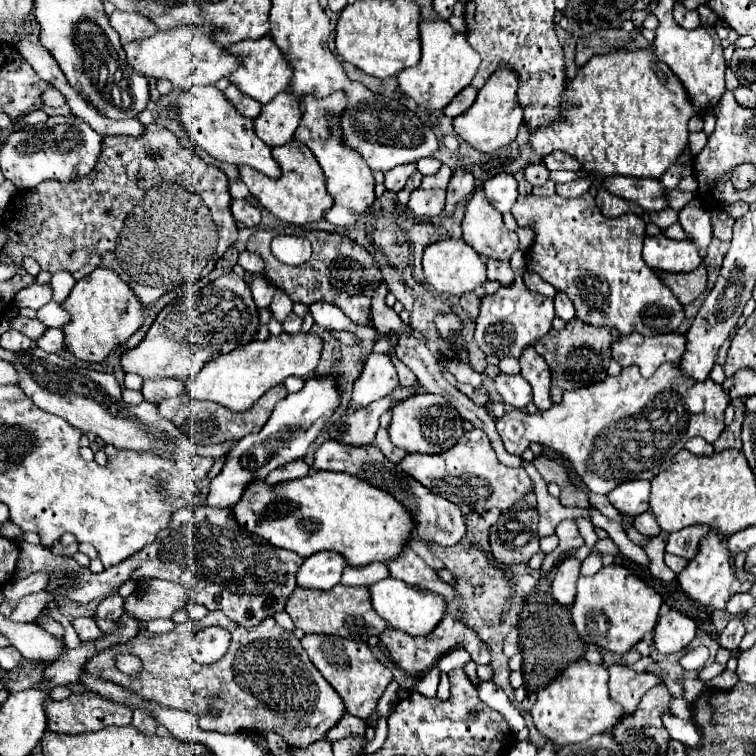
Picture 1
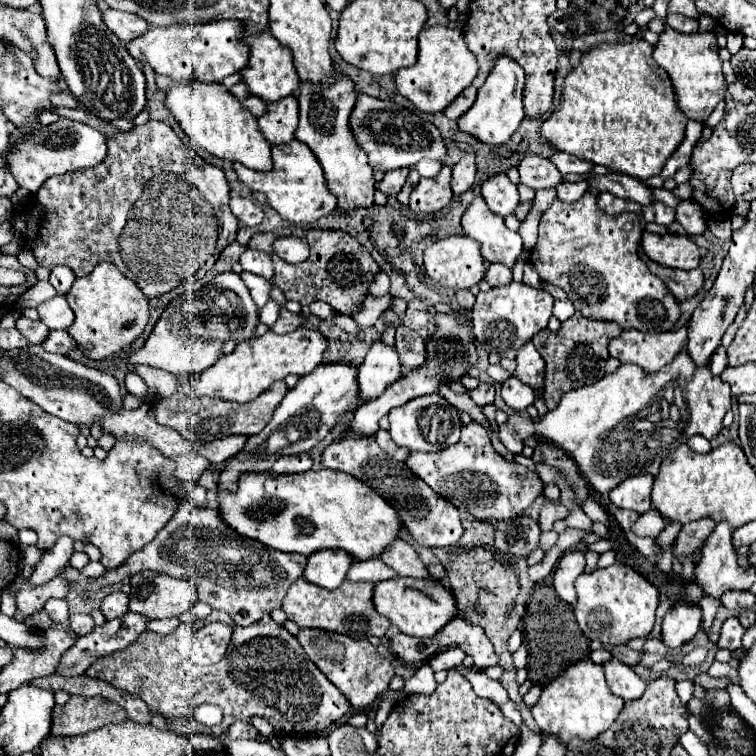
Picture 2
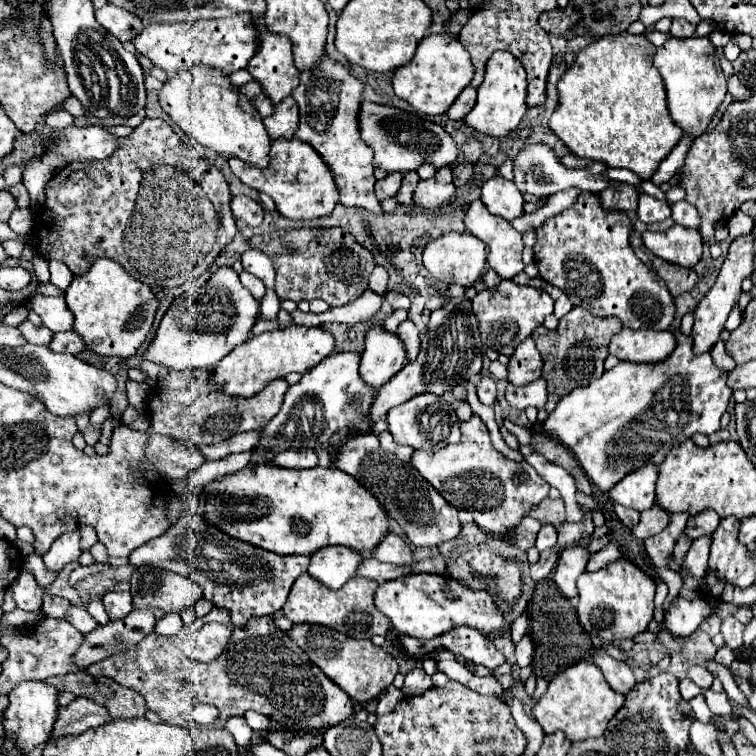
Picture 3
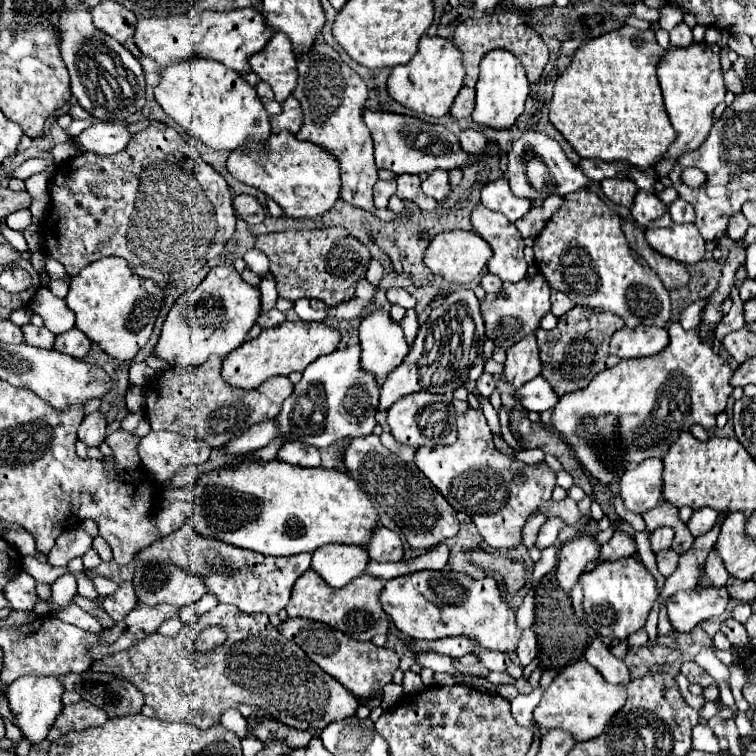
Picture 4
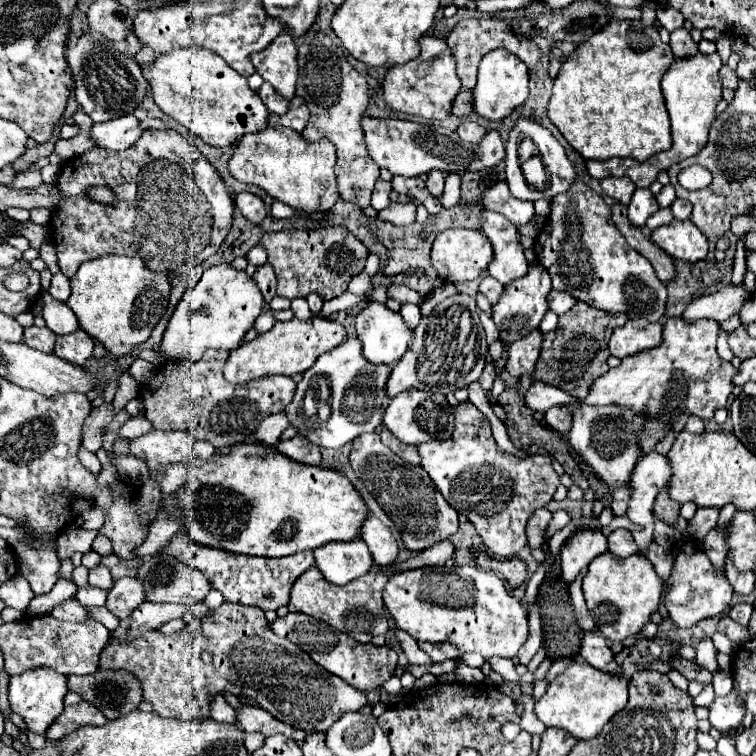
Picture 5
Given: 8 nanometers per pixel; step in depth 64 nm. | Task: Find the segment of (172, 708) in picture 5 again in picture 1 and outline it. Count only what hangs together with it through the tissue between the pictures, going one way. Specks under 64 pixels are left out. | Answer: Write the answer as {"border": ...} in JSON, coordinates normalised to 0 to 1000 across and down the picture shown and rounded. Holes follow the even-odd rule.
{"border":[[[275,810],[272,817],[250,819],[220,839],[198,839],[196,833],[185,833],[175,847],[151,852],[122,868],[111,884],[114,889],[175,910],[193,926],[206,926],[222,937],[259,944],[270,966],[286,966],[294,971],[310,971],[317,966],[347,971],[357,966],[370,971],[384,992],[405,989],[407,984],[431,976],[434,966],[442,963],[442,958],[455,947],[450,921],[410,876],[397,847],[378,836],[362,817],[349,820],[349,825],[341,825],[339,831],[317,831],[294,810]],[[275,828],[302,833],[307,841],[304,854],[291,873],[280,878],[262,878],[251,873],[249,854],[254,841]],[[161,862],[172,862],[188,873],[190,884],[185,892],[167,894],[153,884],[151,870]],[[320,886],[331,889],[323,892]],[[286,918],[291,918],[291,926],[283,926]],[[270,934],[286,937],[288,947],[270,950]]]}

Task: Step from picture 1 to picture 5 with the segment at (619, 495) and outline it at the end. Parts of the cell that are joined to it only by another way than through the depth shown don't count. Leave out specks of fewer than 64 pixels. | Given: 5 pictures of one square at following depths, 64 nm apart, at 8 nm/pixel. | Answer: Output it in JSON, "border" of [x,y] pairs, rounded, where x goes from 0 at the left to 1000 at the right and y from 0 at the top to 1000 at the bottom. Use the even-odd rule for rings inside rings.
{"border":[[[865,598],[862,603],[852,603],[841,611],[831,646],[836,648],[831,667],[831,685],[839,690],[839,717],[847,725],[847,733],[854,735],[854,728],[862,717],[865,704],[865,661],[884,643],[884,606]]]}

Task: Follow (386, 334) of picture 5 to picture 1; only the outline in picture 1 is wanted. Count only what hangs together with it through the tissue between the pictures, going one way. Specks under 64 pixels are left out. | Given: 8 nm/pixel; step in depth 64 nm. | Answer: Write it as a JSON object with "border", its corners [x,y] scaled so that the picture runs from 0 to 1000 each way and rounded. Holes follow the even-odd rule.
{"border":[[[489,468],[476,500],[468,505],[466,534],[484,540],[495,529],[519,521],[526,513],[526,495],[511,468]]]}

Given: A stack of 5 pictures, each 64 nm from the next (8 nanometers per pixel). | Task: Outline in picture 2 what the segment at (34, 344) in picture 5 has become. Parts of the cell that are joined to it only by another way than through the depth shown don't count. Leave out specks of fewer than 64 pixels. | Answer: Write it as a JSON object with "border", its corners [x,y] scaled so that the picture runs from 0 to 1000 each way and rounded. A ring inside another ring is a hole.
{"border":[[[26,418],[21,423],[21,434],[40,450],[40,455],[56,455],[63,444],[63,434],[58,426],[45,426],[45,423],[37,423],[34,418]]]}

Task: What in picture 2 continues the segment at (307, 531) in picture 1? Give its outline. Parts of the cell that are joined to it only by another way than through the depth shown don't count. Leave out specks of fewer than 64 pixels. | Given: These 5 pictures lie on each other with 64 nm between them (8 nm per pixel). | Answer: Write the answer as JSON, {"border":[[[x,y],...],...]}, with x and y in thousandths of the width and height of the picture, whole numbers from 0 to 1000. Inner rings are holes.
{"border":[[[407,622],[397,630],[323,630],[312,656],[291,659],[291,680],[320,709],[344,714],[373,730],[410,735],[421,728],[450,725],[468,741],[500,738],[529,706],[524,672],[497,648],[463,627]]]}

